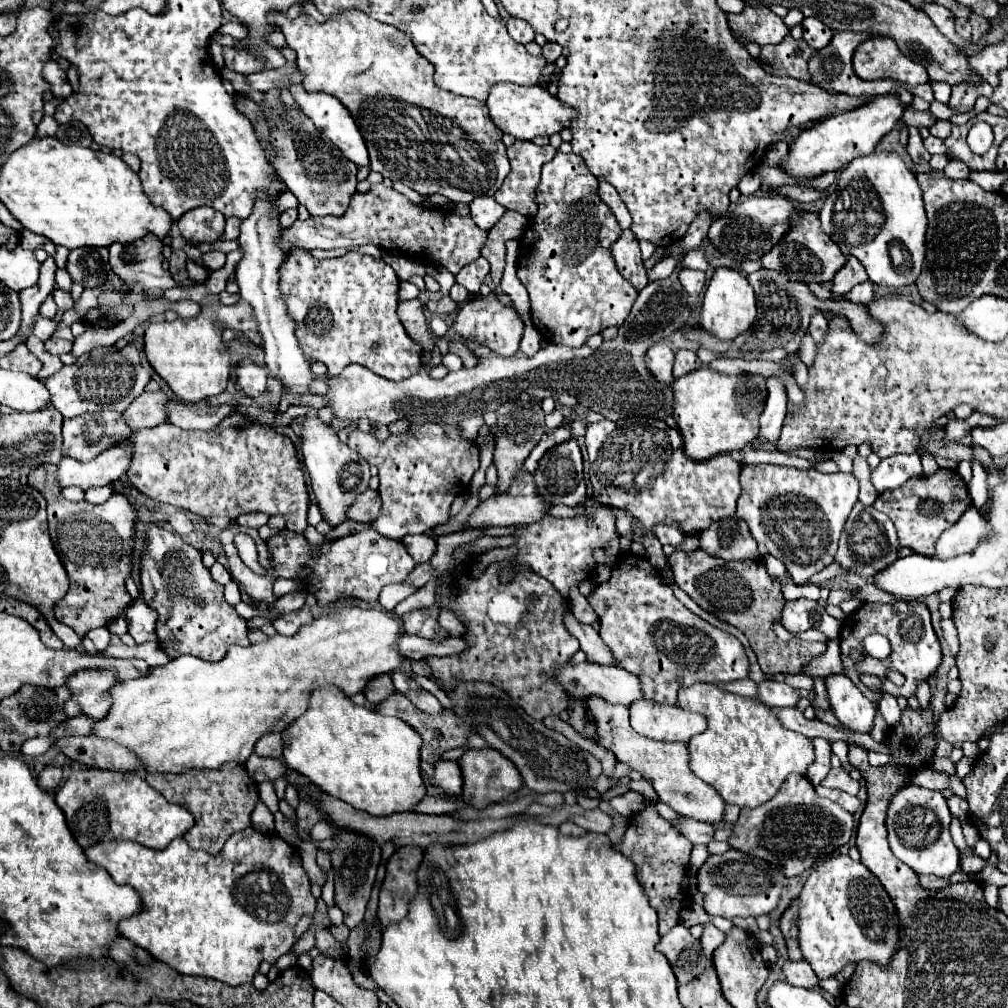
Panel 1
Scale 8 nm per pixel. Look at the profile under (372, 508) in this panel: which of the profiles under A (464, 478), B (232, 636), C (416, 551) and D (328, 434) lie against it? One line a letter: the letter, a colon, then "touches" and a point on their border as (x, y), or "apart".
A: touches (381, 505)
B: apart
C: apart
D: touches (354, 502)

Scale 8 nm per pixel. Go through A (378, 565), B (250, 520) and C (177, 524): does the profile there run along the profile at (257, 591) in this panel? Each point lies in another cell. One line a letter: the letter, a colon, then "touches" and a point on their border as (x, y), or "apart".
A: touches (269, 561)
B: touches (245, 526)
C: apart

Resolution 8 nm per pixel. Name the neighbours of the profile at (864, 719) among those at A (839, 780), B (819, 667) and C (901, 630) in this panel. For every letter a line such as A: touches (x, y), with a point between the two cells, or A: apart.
A: apart
B: touches (833, 673)
C: touches (850, 679)

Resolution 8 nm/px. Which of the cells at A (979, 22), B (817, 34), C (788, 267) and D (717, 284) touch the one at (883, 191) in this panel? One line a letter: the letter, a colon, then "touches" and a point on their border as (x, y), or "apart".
A: apart
B: apart
C: touches (829, 236)
D: apart

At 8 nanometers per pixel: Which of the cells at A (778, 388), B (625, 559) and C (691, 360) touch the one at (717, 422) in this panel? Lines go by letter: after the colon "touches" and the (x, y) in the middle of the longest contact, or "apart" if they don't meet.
A: touches (763, 407)
B: apart
C: touches (688, 372)

